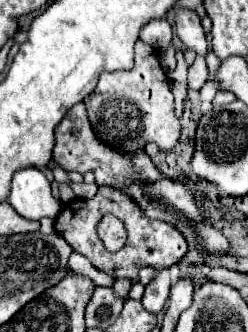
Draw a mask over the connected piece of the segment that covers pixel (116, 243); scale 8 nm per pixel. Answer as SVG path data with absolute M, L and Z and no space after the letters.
M106 214L98 226L96 226L96 232L98 232L98 238L104 242L104 248L108 252L116 252L120 250L124 244L126 244L126 228L124 224L112 216L112 214Z

